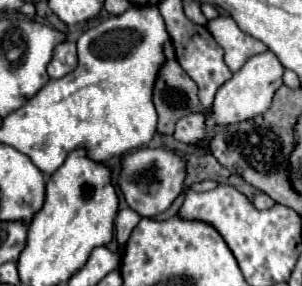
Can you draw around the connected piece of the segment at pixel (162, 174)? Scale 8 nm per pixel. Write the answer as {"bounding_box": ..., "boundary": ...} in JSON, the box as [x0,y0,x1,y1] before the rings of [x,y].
{"bounding_box":[119,148,185,218],"boundary":[[[141,148],[135,154],[129,154],[123,158],[123,170],[119,174],[119,186],[125,194],[125,200],[129,208],[133,208],[139,216],[153,218],[157,214],[163,214],[173,200],[181,194],[185,180],[185,164],[181,158],[177,158],[173,152],[167,150],[151,150]]]}

